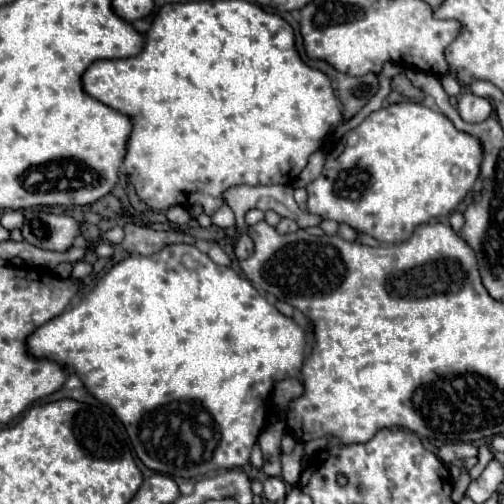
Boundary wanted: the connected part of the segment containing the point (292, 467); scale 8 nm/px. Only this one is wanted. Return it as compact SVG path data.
M302 443L294 445L292 453L282 455L282 477L284 477L286 483L296 483L298 481L300 471L302 471L302 467L300 467L302 455L304 455L304 445Z

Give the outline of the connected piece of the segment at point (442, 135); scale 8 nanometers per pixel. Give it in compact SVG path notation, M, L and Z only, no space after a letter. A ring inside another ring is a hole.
M410 101L392 103L386 109L374 111L342 141L338 151L330 153L330 159L326 159L320 177L306 187L306 207L322 219L348 223L352 229L368 233L382 243L402 243L418 225L428 223L432 217L450 215L478 179L484 155L480 139L458 131L446 115Z

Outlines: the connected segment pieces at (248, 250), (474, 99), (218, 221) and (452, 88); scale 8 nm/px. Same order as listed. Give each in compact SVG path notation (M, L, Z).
M248 233L238 235L236 245L234 245L234 255L236 255L236 259L238 259L238 261L244 261L244 259L248 259L248 257L252 255L252 251L254 251L254 241L250 239L250 235L248 235Z
M466 91L466 93L462 93L458 97L458 113L468 123L480 123L480 121L490 117L492 105L490 105L488 99L478 97L478 95Z
M222 205L214 215L212 215L212 223L218 227L232 227L234 225L234 213L230 211L228 205Z
M450 73L442 75L442 87L444 87L444 91L446 91L448 95L452 95L452 97L456 97L456 95L462 91L458 79L456 79L454 75L450 75Z

